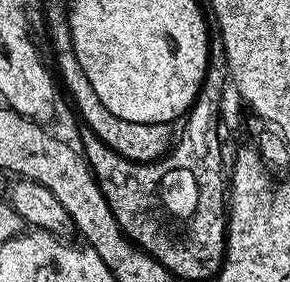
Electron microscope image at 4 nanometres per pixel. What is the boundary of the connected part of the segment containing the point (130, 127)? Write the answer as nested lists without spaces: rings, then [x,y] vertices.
[[[58,43],[57,49],[52,51],[52,58],[54,58],[53,66],[56,68],[57,78],[64,91],[64,86],[66,86],[66,91],[70,94],[70,99],[74,102],[79,117],[86,122],[85,126],[88,130],[96,133],[96,137],[100,137],[100,141],[104,141],[104,145],[110,146],[120,157],[140,163],[153,163],[155,160],[161,160],[171,150],[171,124],[124,121],[120,117],[116,117],[116,113],[108,113],[108,109],[104,109],[104,101],[100,101],[100,97],[96,97],[96,89],[92,89],[92,81],[88,81],[88,77],[84,77],[84,69],[80,65],[80,61],[76,61],[74,43]]]

